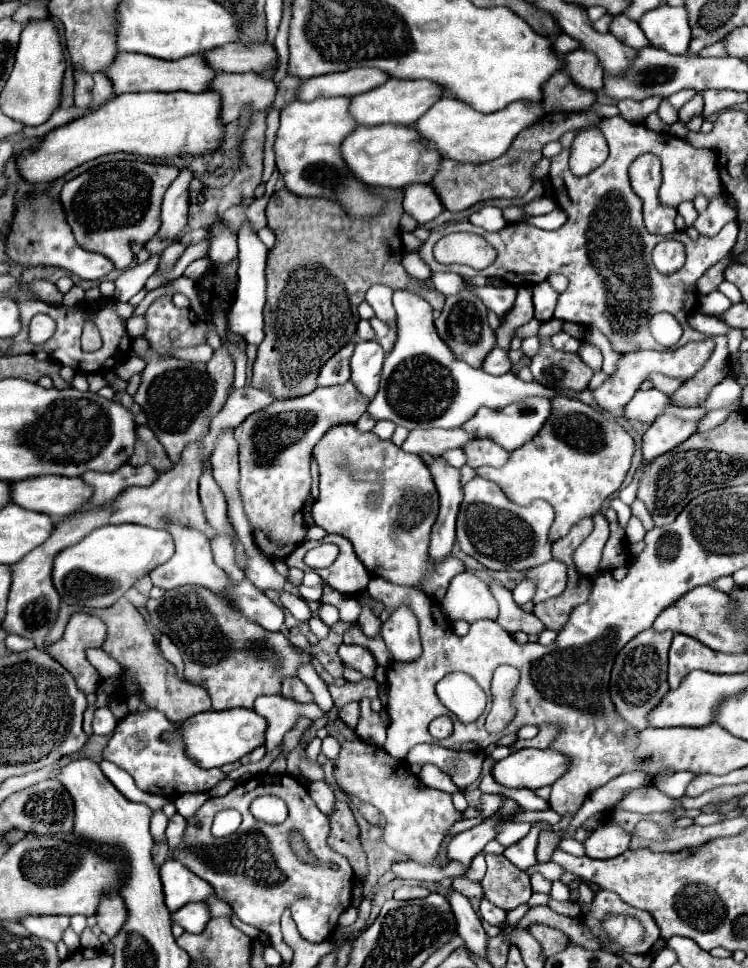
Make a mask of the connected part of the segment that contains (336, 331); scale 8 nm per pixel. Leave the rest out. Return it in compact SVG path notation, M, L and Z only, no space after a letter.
M280 189L270 197L270 203L266 207L266 219L268 219L268 227L272 229L272 233L276 235L276 245L274 249L268 253L268 265L266 265L266 283L268 283L268 295L266 295L266 303L268 307L264 309L264 341L258 345L258 357L254 361L254 379L252 385L254 387L266 387L270 389L276 399L288 399L288 397L298 397L298 395L306 395L312 389L316 389L316 375L318 369L322 367L324 361L328 361L340 347L344 347L346 343L352 341L352 337L356 335L356 325L358 325L358 305L364 301L366 291L376 285L388 285L392 289L410 289L410 291L418 291L418 279L410 277L406 273L406 269L402 267L400 259L402 259L402 239L400 239L400 215L402 215L402 191L394 191L394 189L378 189L382 191L384 197L388 197L388 205L384 207L384 213L378 215L376 219L352 219L348 217L342 207L338 207L338 203L328 201L328 199L304 199L298 197L294 193L290 193L288 189Z

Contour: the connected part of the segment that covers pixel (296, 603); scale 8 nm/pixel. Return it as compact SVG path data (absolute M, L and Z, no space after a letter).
M280 591L280 599L282 599L282 605L284 605L298 621L302 621L302 623L308 623L308 621L310 621L312 613L310 613L310 607L308 607L308 603L306 603L304 599L300 599L300 597L292 595L292 593L286 593L286 591Z

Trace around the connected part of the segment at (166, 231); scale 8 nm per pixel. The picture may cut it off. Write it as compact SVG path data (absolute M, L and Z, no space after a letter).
M180 169L180 175L176 183L166 191L164 203L162 203L162 225L158 231L158 237L162 241L176 241L182 229L188 221L188 183L192 179L192 173L188 169Z

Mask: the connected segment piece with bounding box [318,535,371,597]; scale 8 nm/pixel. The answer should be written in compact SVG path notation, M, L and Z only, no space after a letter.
M326 535L318 543L336 543L340 547L338 559L328 567L328 577L322 577L332 589L340 591L342 595L360 595L358 591L366 591L366 585L371 575L360 559L356 557L352 543L338 535Z

